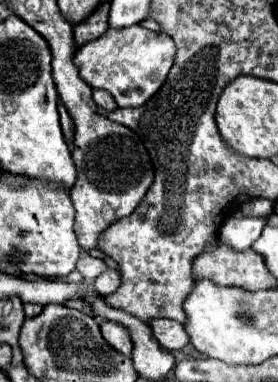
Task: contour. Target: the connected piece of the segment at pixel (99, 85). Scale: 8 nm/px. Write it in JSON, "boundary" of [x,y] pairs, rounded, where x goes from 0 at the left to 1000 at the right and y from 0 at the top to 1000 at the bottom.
{"boundary":[[[468,65],[446,76],[388,76],[360,102],[295,118],[266,144],[266,165],[295,207],[338,233],[381,233],[424,280],[496,280],[576,233],[626,165],[626,139],[633,123],[604,92],[511,65]]]}

